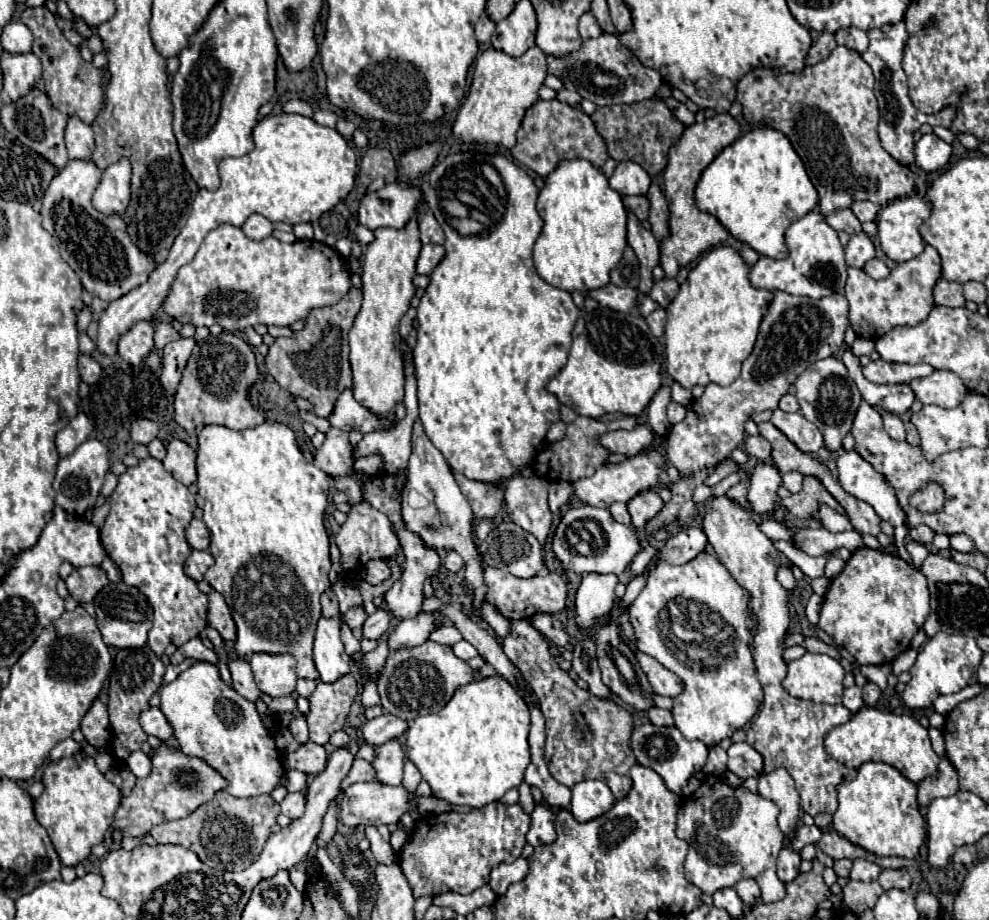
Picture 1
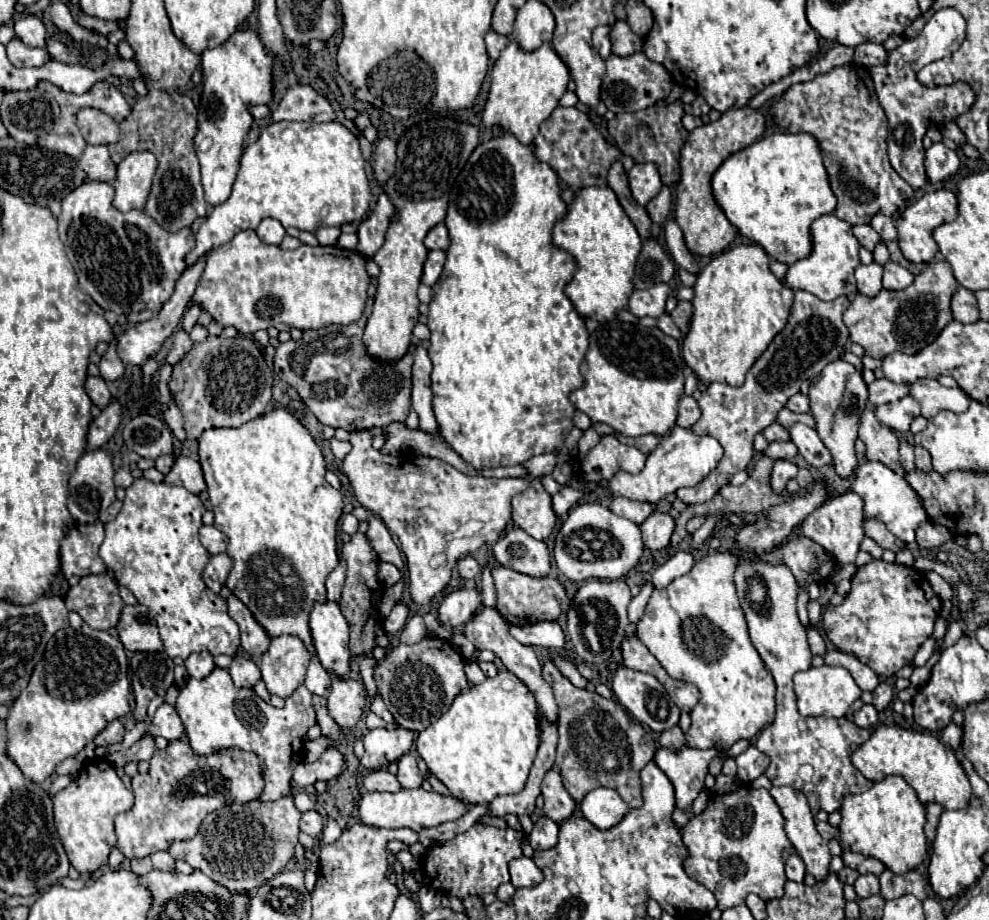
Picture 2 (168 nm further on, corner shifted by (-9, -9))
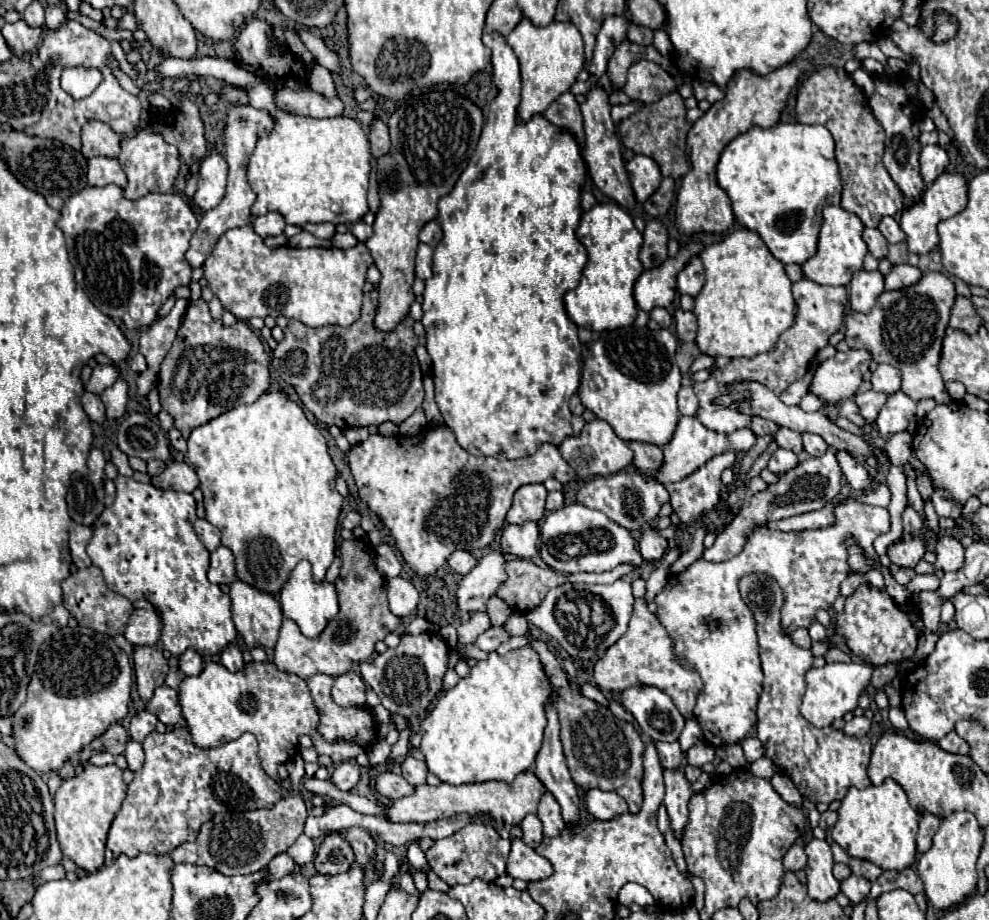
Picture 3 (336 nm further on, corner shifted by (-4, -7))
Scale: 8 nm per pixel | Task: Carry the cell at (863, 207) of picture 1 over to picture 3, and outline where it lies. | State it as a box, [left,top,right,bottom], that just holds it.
[878,216,906,244]

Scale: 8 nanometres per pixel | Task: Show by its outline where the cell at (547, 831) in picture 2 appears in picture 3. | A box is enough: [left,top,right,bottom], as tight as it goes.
[520,814,544,848]

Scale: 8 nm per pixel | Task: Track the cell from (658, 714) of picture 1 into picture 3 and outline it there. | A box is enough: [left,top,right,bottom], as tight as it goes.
[656,742,684,770]

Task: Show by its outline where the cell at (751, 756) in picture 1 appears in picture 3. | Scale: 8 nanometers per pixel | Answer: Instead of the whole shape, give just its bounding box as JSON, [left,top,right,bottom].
[740,736,764,762]

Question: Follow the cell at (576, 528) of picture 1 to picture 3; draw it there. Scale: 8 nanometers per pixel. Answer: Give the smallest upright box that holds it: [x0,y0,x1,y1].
[540,504,644,572]

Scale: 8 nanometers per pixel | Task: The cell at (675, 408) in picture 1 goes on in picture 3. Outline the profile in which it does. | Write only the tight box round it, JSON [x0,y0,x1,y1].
[678,386,698,416]

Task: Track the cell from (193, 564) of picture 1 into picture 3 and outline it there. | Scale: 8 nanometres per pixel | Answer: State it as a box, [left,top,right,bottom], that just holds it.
[208,546,236,584]

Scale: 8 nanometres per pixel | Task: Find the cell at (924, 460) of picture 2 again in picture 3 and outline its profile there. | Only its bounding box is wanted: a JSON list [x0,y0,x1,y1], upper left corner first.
[918,470,932,502]

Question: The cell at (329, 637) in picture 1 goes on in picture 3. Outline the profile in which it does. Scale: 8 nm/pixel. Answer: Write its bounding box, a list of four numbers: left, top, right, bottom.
[280,560,338,638]

